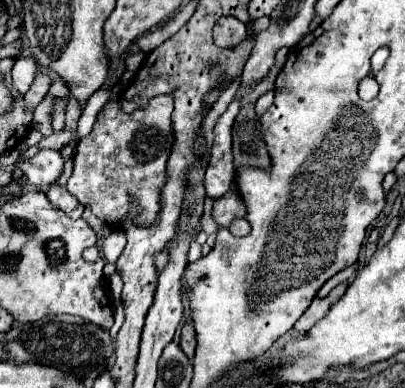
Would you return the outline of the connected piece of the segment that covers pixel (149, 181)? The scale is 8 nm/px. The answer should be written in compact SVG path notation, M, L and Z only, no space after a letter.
M155 96L145 108L131 114L121 112L119 102L107 102L93 126L93 132L79 142L73 156L73 174L67 182L71 196L105 224L121 224L131 210L131 196L139 200L139 224L149 224L159 212L159 190L165 182L165 162L173 142L171 130L173 100Z

